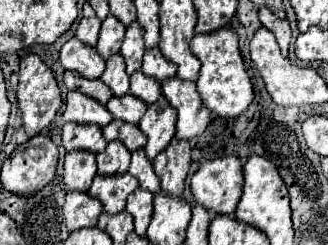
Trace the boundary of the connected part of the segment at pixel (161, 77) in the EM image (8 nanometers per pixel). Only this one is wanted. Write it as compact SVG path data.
M150 48L150 50L146 50L146 54L144 54L142 72L144 72L146 76L156 78L158 82L164 82L164 80L176 76L176 66L174 66L174 62L168 62L168 60L160 54L158 48Z

